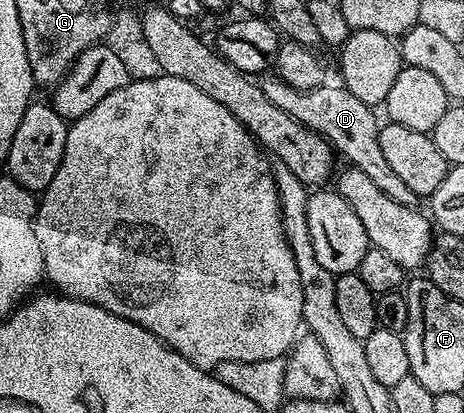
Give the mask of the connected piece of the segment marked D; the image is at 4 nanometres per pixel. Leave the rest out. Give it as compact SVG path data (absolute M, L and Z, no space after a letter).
M274 72L263 73L260 85L264 96L268 96L268 100L276 104L276 108L288 112L288 116L326 139L341 157L343 154L347 158L345 161L349 165L364 172L364 176L368 176L368 180L372 180L372 184L376 184L376 188L380 188L384 196L396 200L396 204L412 207L419 205L420 196L412 192L412 188L408 188L408 184L404 184L404 180L400 180L400 176L396 176L396 172L392 172L388 165L388 159L380 148L380 121L378 122L377 116L374 115L377 113L368 104L364 104L364 100L352 96L352 92L348 92L341 84L323 84L311 90L292 88L284 84L284 80L280 80Z

